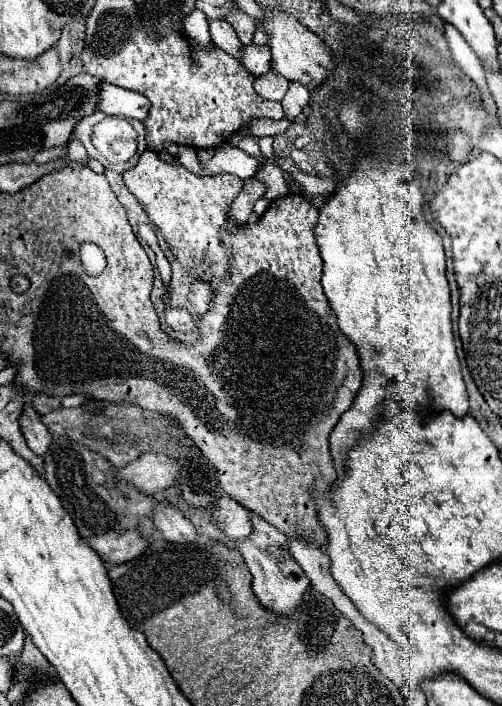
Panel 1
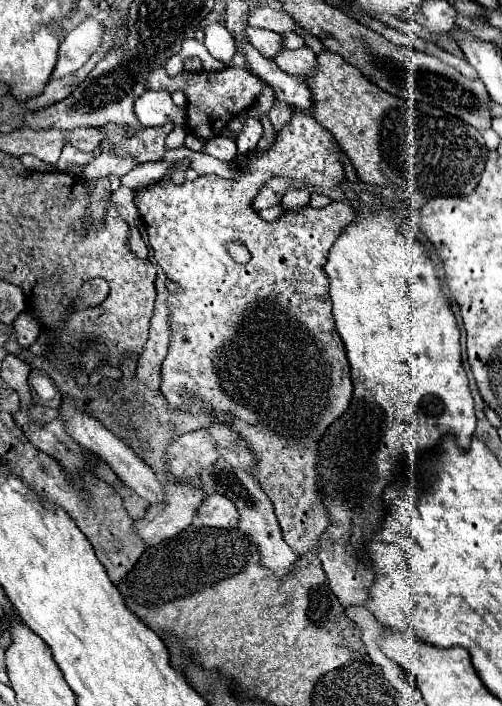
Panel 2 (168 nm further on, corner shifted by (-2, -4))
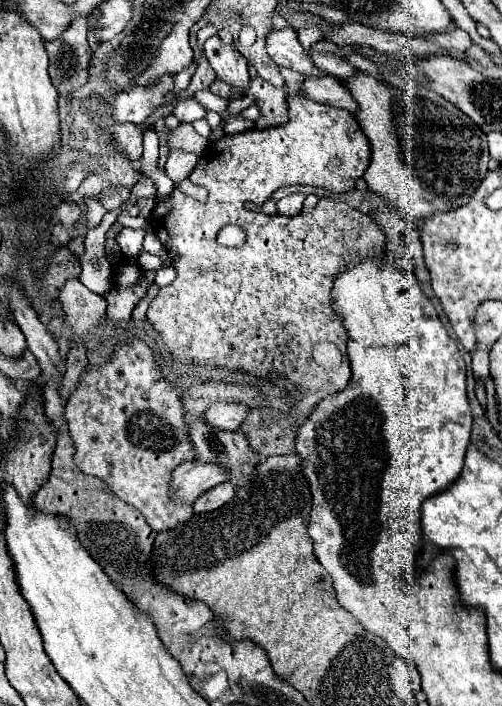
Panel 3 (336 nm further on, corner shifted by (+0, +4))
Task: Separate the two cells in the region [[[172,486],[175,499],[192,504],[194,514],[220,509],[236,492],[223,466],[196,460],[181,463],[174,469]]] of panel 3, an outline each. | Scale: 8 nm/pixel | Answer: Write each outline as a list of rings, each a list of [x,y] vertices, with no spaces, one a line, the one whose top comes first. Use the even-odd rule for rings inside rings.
[[[187,461],[172,473],[172,495],[183,503],[193,504],[202,493],[225,482],[230,482],[229,472],[220,464]]]
[[[230,482],[221,483],[209,489],[209,492],[202,493],[192,504],[194,514],[220,509],[222,505],[226,505],[228,501],[233,499],[235,492],[236,486],[233,486],[233,483]]]

